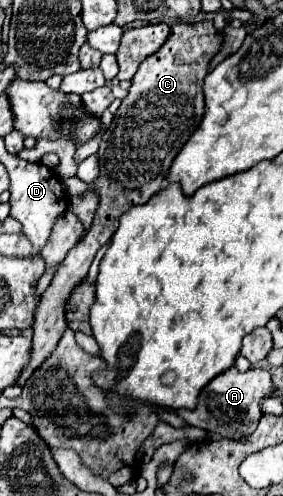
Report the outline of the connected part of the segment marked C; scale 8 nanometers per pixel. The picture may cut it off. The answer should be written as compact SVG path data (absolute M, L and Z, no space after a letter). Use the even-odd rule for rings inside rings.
M201 20L193 24L173 24L167 42L149 58L145 58L133 76L129 94L123 98L119 110L111 126L105 130L99 144L99 176L87 184L89 190L99 192L99 210L93 216L91 226L77 246L73 246L55 272L49 288L41 296L41 304L37 308L35 324L33 324L33 348L31 362L21 372L17 384L23 386L25 380L49 358L49 352L61 340L61 332L67 328L65 320L65 304L77 284L87 278L87 270L95 258L95 252L107 244L117 230L119 216L127 212L135 204L147 202L153 194L157 194L167 180L169 168L183 148L183 144L191 138L191 134L199 128L203 118L203 78L209 66L209 60L221 48L221 34L213 28L211 20Z

